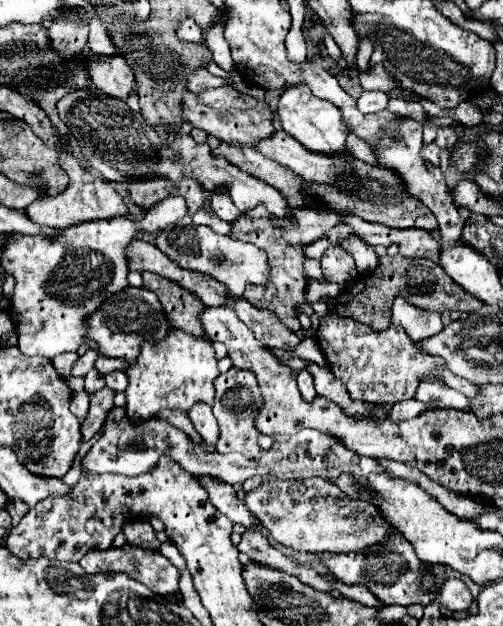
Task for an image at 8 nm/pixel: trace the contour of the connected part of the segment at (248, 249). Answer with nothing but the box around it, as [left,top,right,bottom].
[156,216,268,298]

